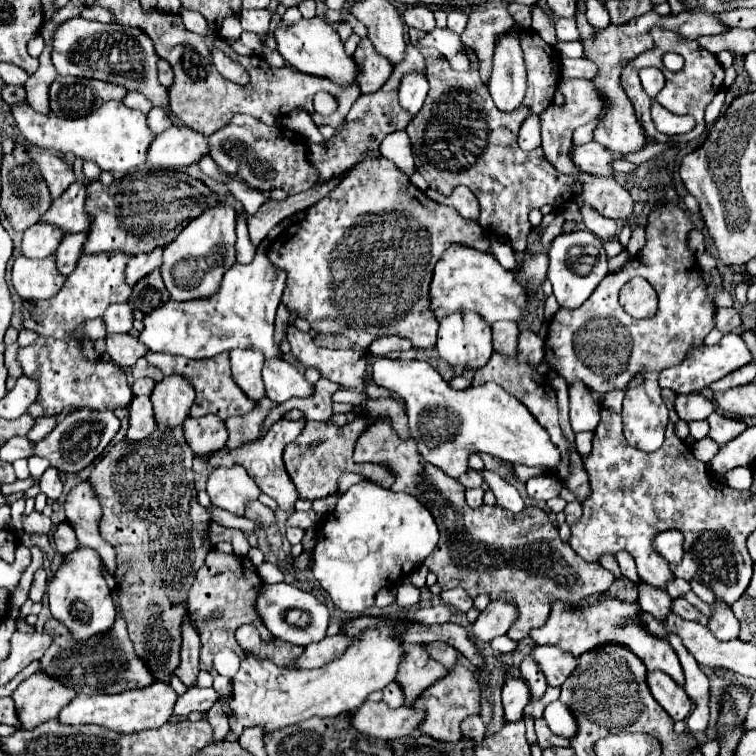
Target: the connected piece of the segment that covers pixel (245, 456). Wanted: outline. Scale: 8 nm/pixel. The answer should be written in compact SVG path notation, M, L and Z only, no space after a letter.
M283 419L283 421L275 423L275 425L269 429L269 433L267 433L265 437L255 439L255 441L251 441L251 443L239 447L239 449L231 449L231 451L229 451L229 449L221 449L221 451L213 453L211 457L207 457L205 461L207 461L211 467L241 463L241 465L249 471L249 475L253 477L253 481L259 485L259 489L261 489L265 495L273 497L281 509L293 511L295 503L299 501L299 493L297 493L295 485L291 483L291 479L289 479L289 475L287 475L287 471L285 471L285 465L283 465L281 455L283 455L285 445L291 443L291 441L295 441L297 435L305 429L305 423L307 423L307 419L299 419L299 421Z

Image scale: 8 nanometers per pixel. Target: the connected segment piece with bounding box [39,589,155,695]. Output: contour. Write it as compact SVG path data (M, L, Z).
M113 589L113 603L117 607L117 619L115 625L109 629L109 633L99 633L95 637L89 637L87 641L75 641L71 633L67 633L65 625L61 621L49 619L45 623L45 631L53 633L53 645L45 651L41 663L41 669L49 673L51 677L59 679L63 685L77 691L77 695L97 695L97 693L123 693L129 689L141 689L155 681L151 677L151 671L147 665L143 665L143 659L137 657L131 639L127 637L127 625L123 617L119 617L119 601L117 601L117 589Z

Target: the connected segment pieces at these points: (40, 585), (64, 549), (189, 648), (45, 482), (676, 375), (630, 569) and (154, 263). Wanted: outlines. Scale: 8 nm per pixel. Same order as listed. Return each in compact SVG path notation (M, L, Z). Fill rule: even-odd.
M41 567L41 569L37 569L35 575L33 575L31 589L29 589L29 597L31 597L33 601L41 601L45 589L47 589L47 573L45 573L45 569Z
M67 519L59 521L55 533L53 533L53 543L55 543L55 549L61 553L61 555L67 555L69 551L73 551L79 543L77 543L77 537L75 537L75 531L73 527L69 525Z
M185 617L185 623L183 623L183 645L181 645L181 663L175 669L175 675L185 683L185 687L193 687L197 683L199 651L201 651L199 635L193 629L189 617Z
M49 467L49 469L43 473L43 477L39 479L39 487L41 487L41 491L47 495L47 499L51 499L51 501L57 501L57 499L61 497L63 483L61 483L59 473L57 473L55 467Z
M729 333L723 337L723 341L719 345L713 345L713 347L701 345L699 349L693 349L681 365L663 369L663 373L659 377L659 385L675 391L677 395L679 393L697 393L697 391L705 389L709 383L713 383L713 381L717 381L717 379L729 375L731 371L735 371L743 365L749 365L749 363L753 363L751 351L747 349L747 345L743 343L743 339L737 333Z
M617 553L617 561L619 561L619 567L621 567L623 577L627 577L629 581L633 581L637 585L641 579L637 575L637 567L635 567L633 557L629 553Z
M163 247L153 249L153 253L143 253L143 255L131 257L129 265L127 265L127 271L125 271L127 283L135 285L147 273L151 273L155 269L161 269L161 265L163 265Z

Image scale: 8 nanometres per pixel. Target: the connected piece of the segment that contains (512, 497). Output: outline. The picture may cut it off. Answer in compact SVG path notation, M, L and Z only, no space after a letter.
M483 471L481 475L483 475L483 479L489 483L491 491L495 493L499 507L509 509L511 513L521 513L521 507L523 507L525 503L523 503L523 499L521 499L519 491L517 491L511 483L503 481L497 473L491 473L491 471Z

